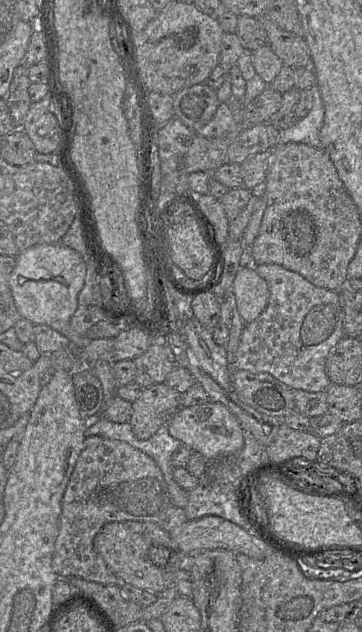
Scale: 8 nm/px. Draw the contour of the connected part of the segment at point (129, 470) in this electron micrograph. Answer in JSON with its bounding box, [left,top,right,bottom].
[52,436,172,587]

